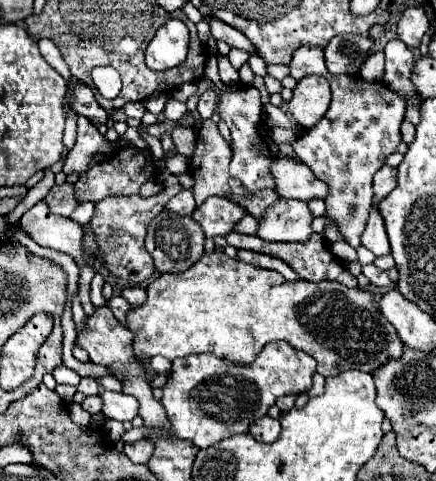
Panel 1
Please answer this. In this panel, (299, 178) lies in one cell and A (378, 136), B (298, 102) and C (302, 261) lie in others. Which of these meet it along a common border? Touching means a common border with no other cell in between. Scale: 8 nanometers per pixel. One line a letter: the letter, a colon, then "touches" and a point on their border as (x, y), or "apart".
A: touches (314, 175)
B: apart
C: apart

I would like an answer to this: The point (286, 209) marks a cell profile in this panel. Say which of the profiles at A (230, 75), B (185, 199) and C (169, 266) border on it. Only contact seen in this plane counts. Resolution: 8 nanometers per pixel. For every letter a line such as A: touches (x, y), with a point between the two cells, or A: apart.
A: apart
B: apart
C: apart

